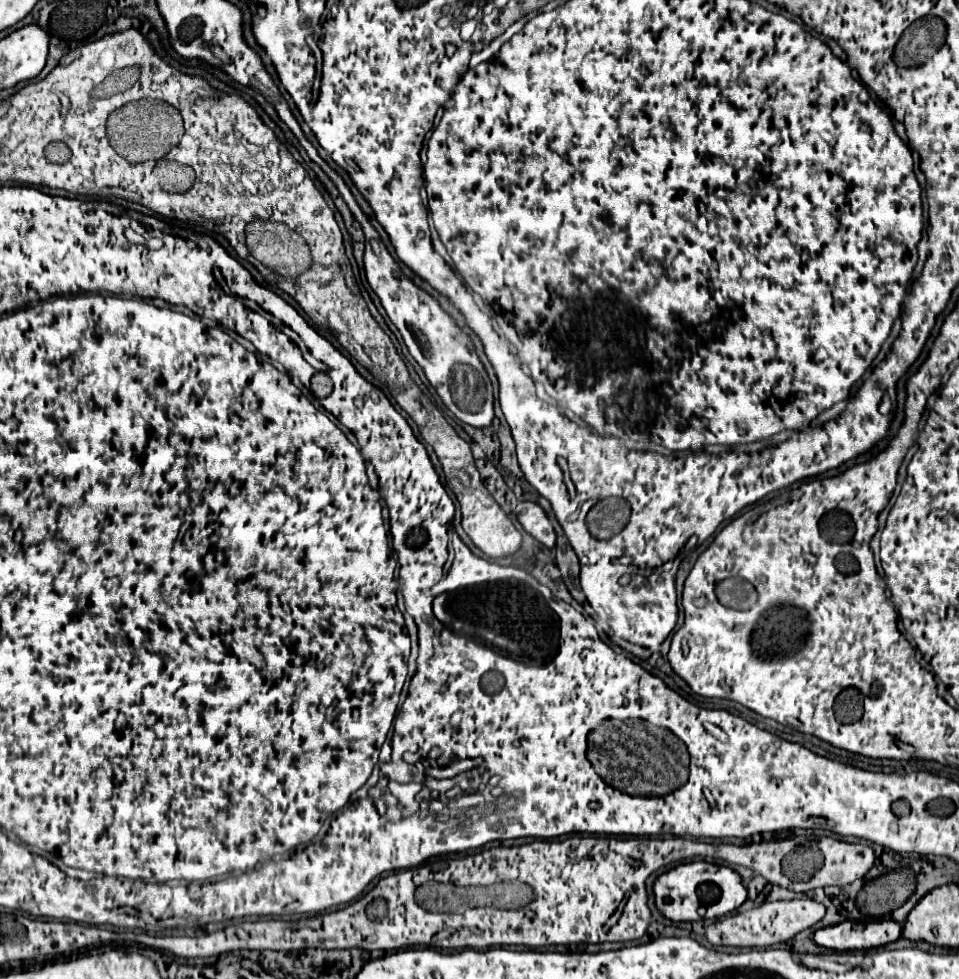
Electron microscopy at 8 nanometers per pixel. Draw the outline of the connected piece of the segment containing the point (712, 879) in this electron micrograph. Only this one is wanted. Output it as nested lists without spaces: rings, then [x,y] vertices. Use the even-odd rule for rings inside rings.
[[[706,861],[682,863],[654,881],[654,903],[658,911],[670,921],[696,921],[696,919],[716,919],[736,911],[746,901],[746,887],[740,875],[724,865],[712,865]]]

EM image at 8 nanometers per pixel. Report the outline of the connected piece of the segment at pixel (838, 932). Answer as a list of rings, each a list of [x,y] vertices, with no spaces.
[[[842,921],[830,927],[822,927],[814,933],[814,943],[834,951],[856,951],[874,949],[888,945],[900,937],[902,925],[896,921],[874,921],[866,923],[864,929],[854,929],[852,921]]]

